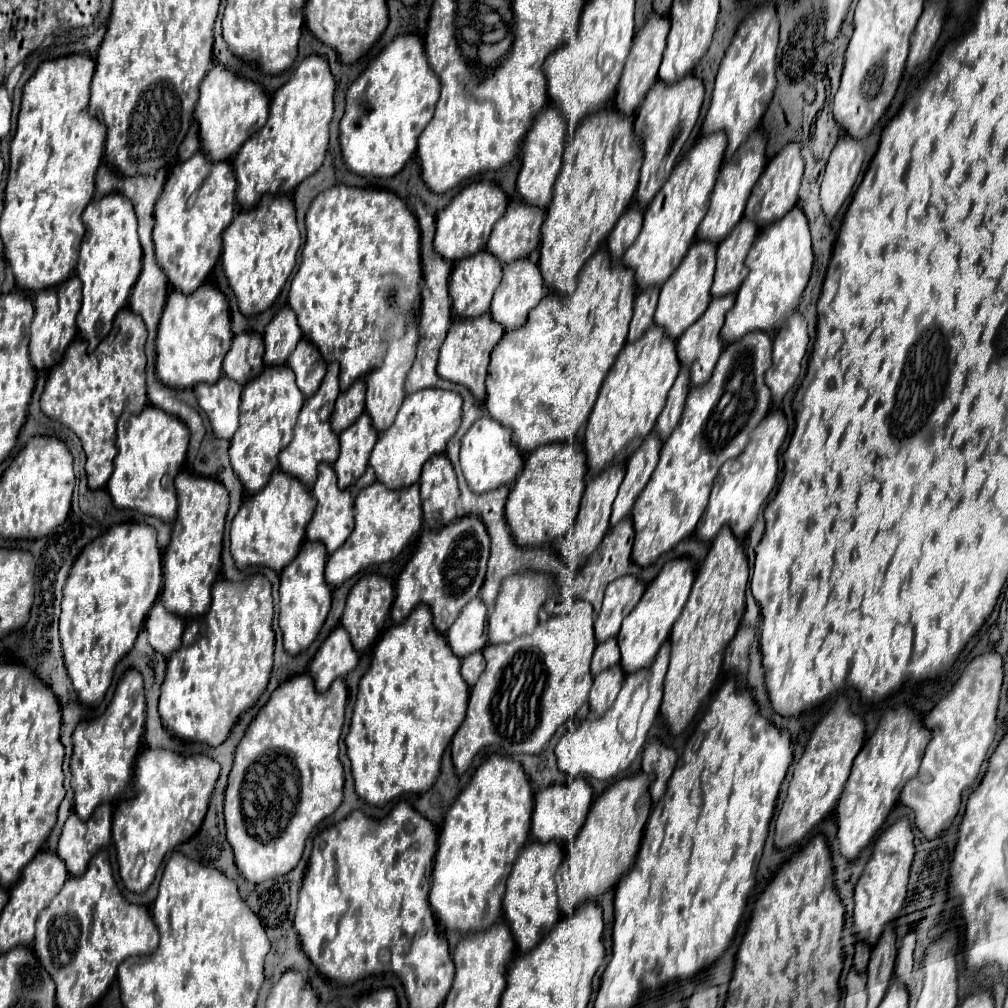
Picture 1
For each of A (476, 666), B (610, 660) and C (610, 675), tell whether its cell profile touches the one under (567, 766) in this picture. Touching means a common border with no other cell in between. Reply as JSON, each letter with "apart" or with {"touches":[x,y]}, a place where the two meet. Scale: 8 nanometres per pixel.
{"A":"apart","B":"apart","C":{"touches":[606,711]}}

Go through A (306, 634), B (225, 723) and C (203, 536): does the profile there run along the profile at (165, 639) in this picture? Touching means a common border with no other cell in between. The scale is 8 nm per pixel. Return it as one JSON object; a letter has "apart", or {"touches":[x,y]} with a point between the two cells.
{"A":"apart","B":{"touches":[181,640]},"C":{"touches":[170,611]}}

